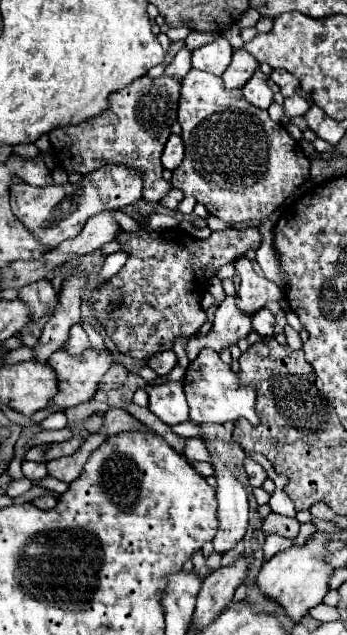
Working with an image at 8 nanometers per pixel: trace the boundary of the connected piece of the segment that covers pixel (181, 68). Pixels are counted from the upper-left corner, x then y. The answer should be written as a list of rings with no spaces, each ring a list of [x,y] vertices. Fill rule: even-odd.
[[[185,47],[175,55],[173,63],[165,69],[165,73],[169,75],[175,75],[175,77],[183,77],[185,73],[189,73],[191,69],[191,51],[187,51]]]

